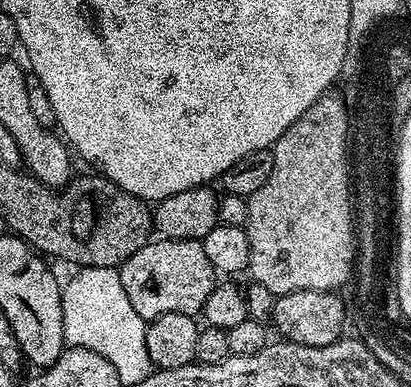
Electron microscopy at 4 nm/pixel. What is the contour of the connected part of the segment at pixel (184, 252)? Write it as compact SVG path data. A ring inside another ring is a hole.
M152 239L141 251L129 255L118 271L133 311L148 323L170 313L202 314L205 299L209 299L217 284L215 268L205 255L202 241Z

